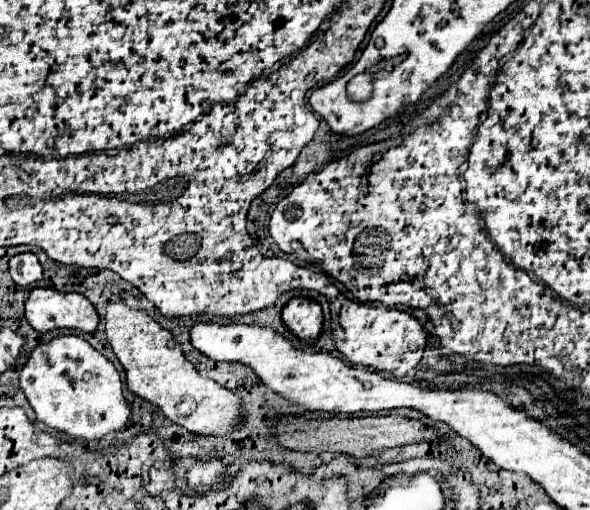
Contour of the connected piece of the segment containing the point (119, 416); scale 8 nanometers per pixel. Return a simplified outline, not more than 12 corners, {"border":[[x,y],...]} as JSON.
{"border":[[76,334],[34,348],[20,388],[74,440],[122,430],[116,366]]}

